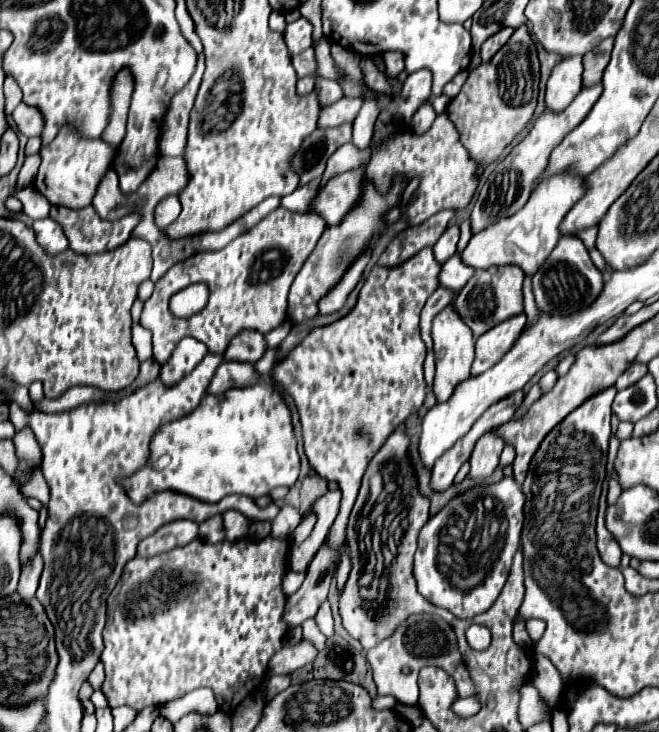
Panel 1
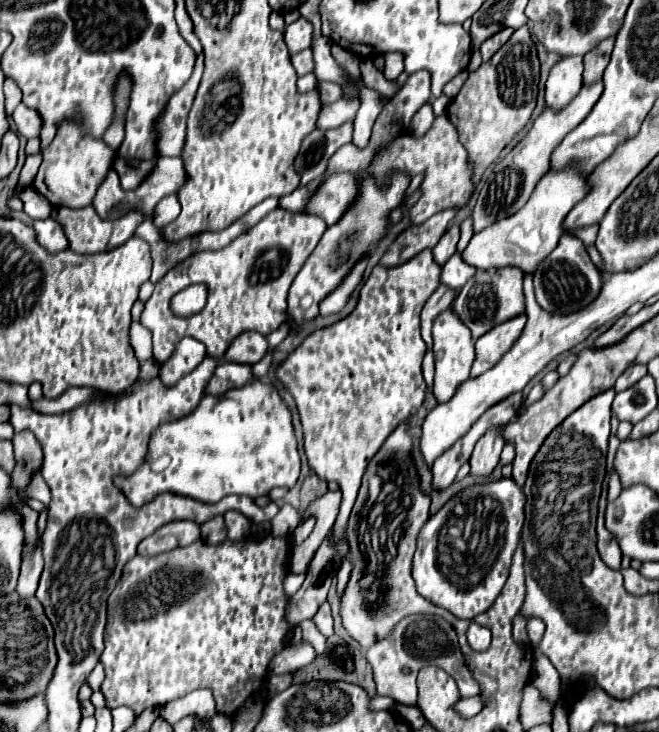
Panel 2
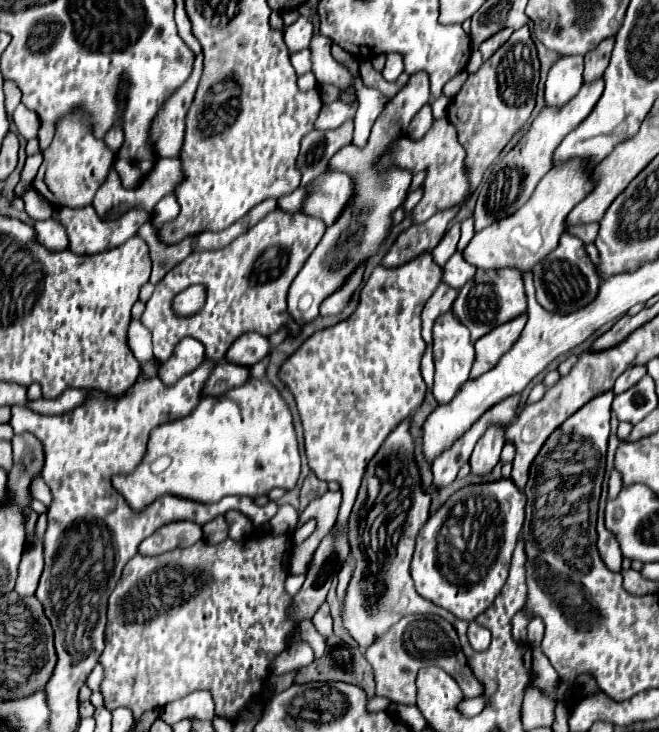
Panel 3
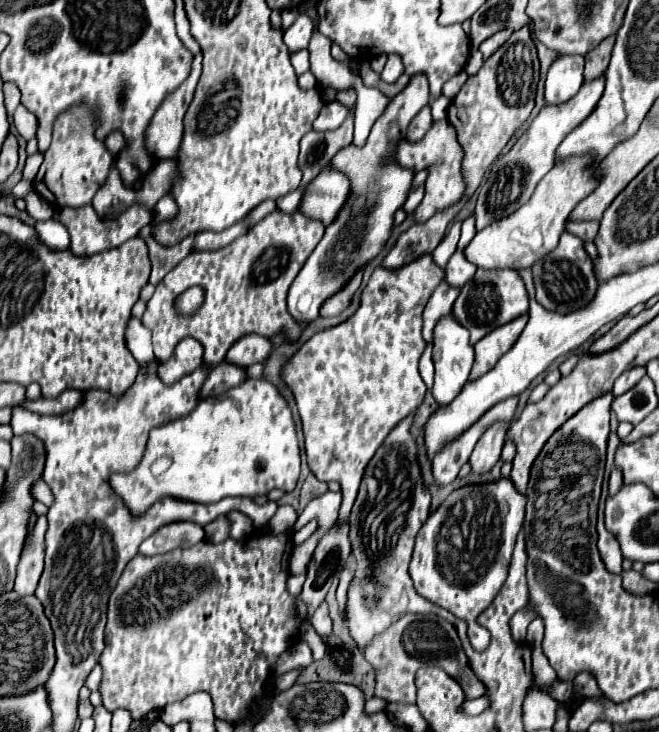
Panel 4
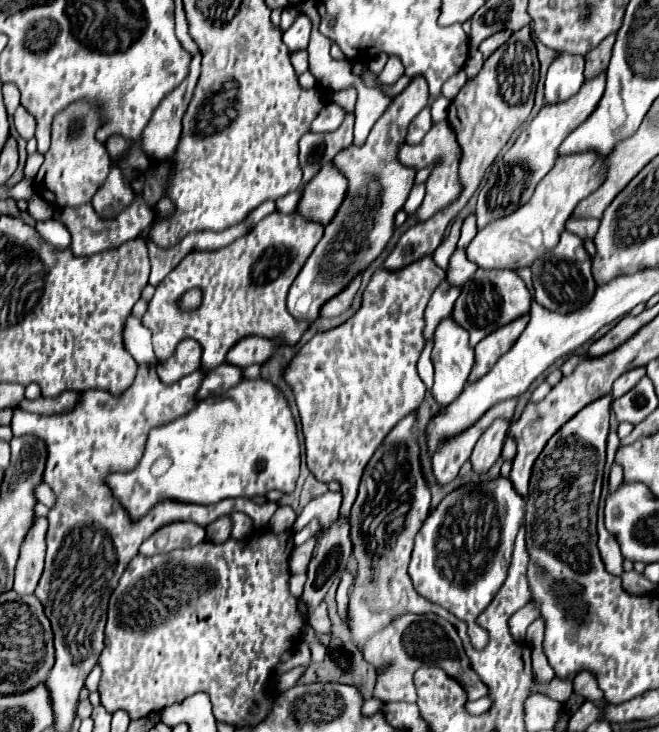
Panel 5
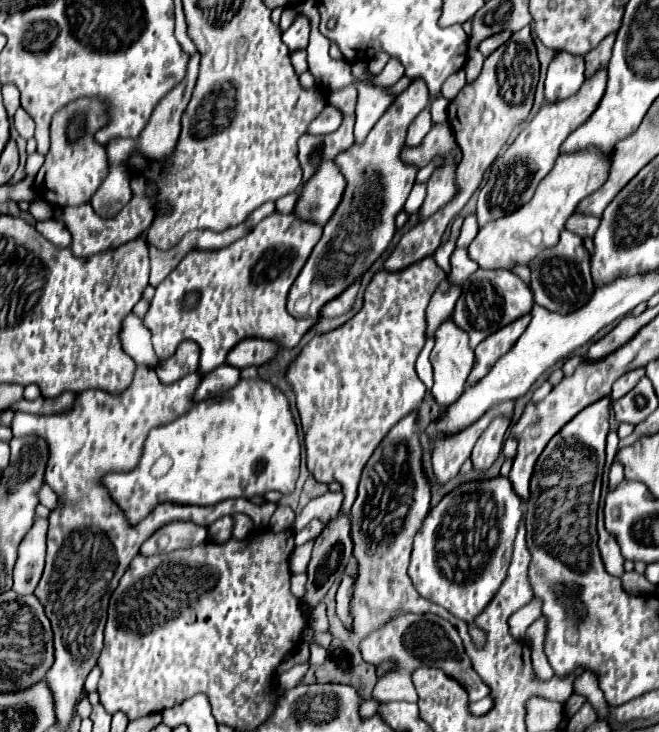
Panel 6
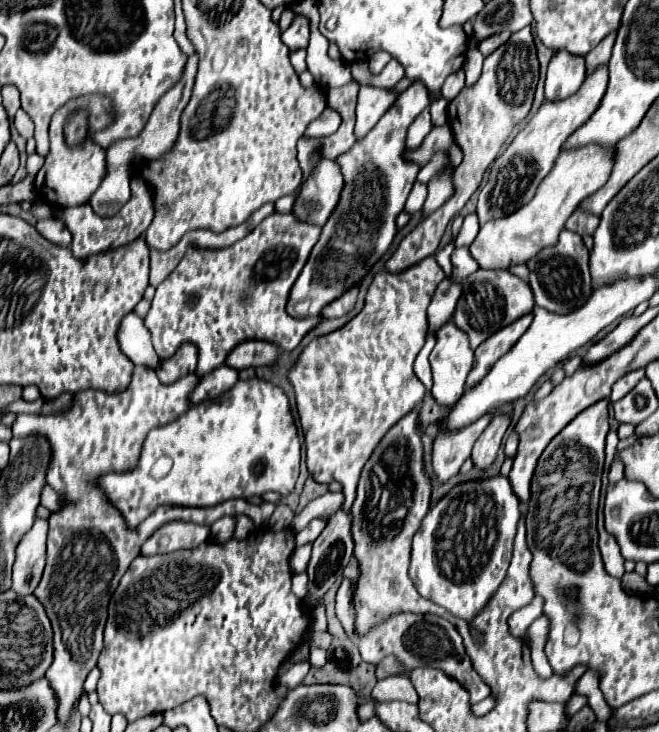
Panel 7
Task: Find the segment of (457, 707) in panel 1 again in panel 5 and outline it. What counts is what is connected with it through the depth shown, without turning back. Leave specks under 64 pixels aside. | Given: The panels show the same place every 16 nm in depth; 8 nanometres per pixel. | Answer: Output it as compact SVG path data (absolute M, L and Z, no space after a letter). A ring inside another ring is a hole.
M488 696L482 698L482 700L474 700L474 702L468 702L466 704L466 708L468 708L470 714L484 714L490 706L492 706L492 700Z

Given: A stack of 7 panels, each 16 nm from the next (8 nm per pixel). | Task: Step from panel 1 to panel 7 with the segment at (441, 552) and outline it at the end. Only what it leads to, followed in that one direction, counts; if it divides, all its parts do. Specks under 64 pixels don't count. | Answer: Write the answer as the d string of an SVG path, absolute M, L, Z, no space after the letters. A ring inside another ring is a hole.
M496 474L482 480L468 480L454 486L442 500L428 510L420 530L412 538L412 562L410 578L416 590L432 600L434 604L446 608L458 618L472 620L496 592L496 588L506 578L506 570L512 558L512 540L516 534L516 524L520 518L520 500L512 492L506 476Z

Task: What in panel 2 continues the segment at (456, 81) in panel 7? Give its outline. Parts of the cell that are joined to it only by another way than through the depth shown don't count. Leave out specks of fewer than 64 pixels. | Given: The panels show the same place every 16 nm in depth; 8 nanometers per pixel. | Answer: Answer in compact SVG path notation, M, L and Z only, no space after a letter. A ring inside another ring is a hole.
M464 70L464 72L460 72L460 74L456 74L446 86L444 86L444 94L448 96L448 98L454 98L458 92L460 92L460 88L462 88L462 84L466 82L466 78L468 78L468 72Z

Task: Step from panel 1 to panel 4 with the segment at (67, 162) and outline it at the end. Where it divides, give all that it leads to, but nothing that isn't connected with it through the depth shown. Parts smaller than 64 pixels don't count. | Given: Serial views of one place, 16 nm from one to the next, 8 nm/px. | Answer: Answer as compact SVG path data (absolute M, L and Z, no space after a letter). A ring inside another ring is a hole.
M84 103L71 106L56 118L52 144L44 154L46 158L38 170L38 176L34 178L34 188L38 188L38 194L50 204L60 208L90 204L96 190L104 184L110 172L110 152L106 150L104 142L94 138L94 119L93 112Z

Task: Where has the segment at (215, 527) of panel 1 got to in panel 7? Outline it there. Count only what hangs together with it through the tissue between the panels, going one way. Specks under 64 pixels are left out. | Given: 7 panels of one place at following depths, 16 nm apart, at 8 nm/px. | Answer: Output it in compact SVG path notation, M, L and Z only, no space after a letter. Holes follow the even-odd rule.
M224 516L212 524L212 534L210 538L216 542L230 540L234 536L234 516Z

